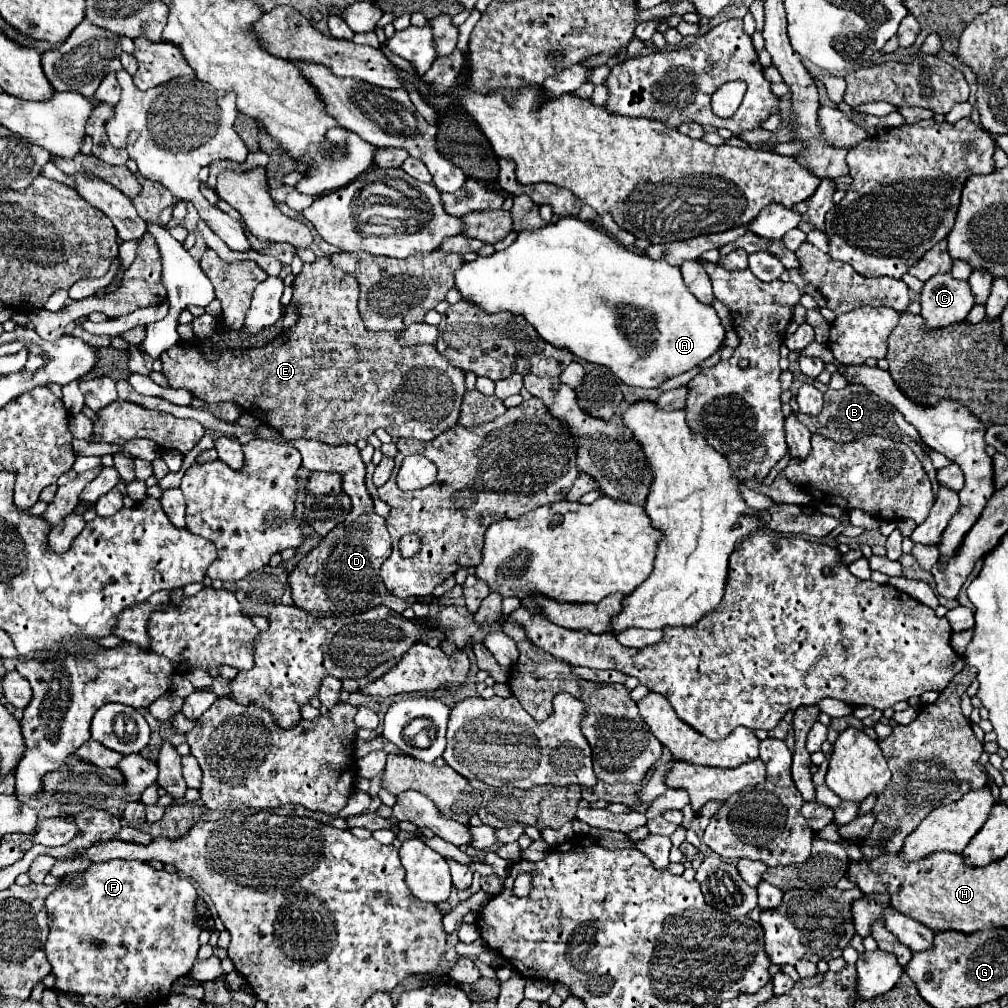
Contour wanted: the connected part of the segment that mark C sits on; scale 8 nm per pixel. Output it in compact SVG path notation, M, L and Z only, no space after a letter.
M951 272L933 276L933 280L925 282L921 292L921 316L929 328L943 328L965 320L973 304L969 280L957 280Z

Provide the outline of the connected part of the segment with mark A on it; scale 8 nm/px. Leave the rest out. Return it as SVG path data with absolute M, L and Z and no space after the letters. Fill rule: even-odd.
M561 218L559 222L553 222L553 224L547 224L545 228L539 228L539 230L533 230L533 232L527 232L527 230L521 230L519 236L515 238L515 242L505 248L505 250L499 250L495 252L493 256L489 258L483 258L479 256L477 260L473 262L465 262L457 274L455 274L455 288L461 292L463 298L469 298L473 300L475 304L479 304L485 312L489 314L495 314L495 312L501 312L501 310L509 310L513 314L523 314L527 318L527 322L531 326L535 326L535 330L539 332L539 336L549 344L553 346L559 346L559 348L567 348L571 350L575 356L587 360L587 362L593 362L593 364L603 364L607 366L617 378L621 378L625 384L629 386L639 386L639 388L657 388L661 386L665 380L673 378L673 376L679 376L695 366L699 366L703 360L707 360L709 356L713 356L721 344L723 344L723 338L725 338L725 330L721 326L721 320L717 316L717 312L713 310L713 306L707 306L707 304L701 304L691 292L689 288L685 286L683 278L681 278L681 272L677 266L671 266L667 264L665 260L651 260L649 256L645 254L635 254L635 250L629 250L625 246L619 246L619 242L615 242L611 236L607 236L601 228L589 224L589 222L581 222L579 218Z

